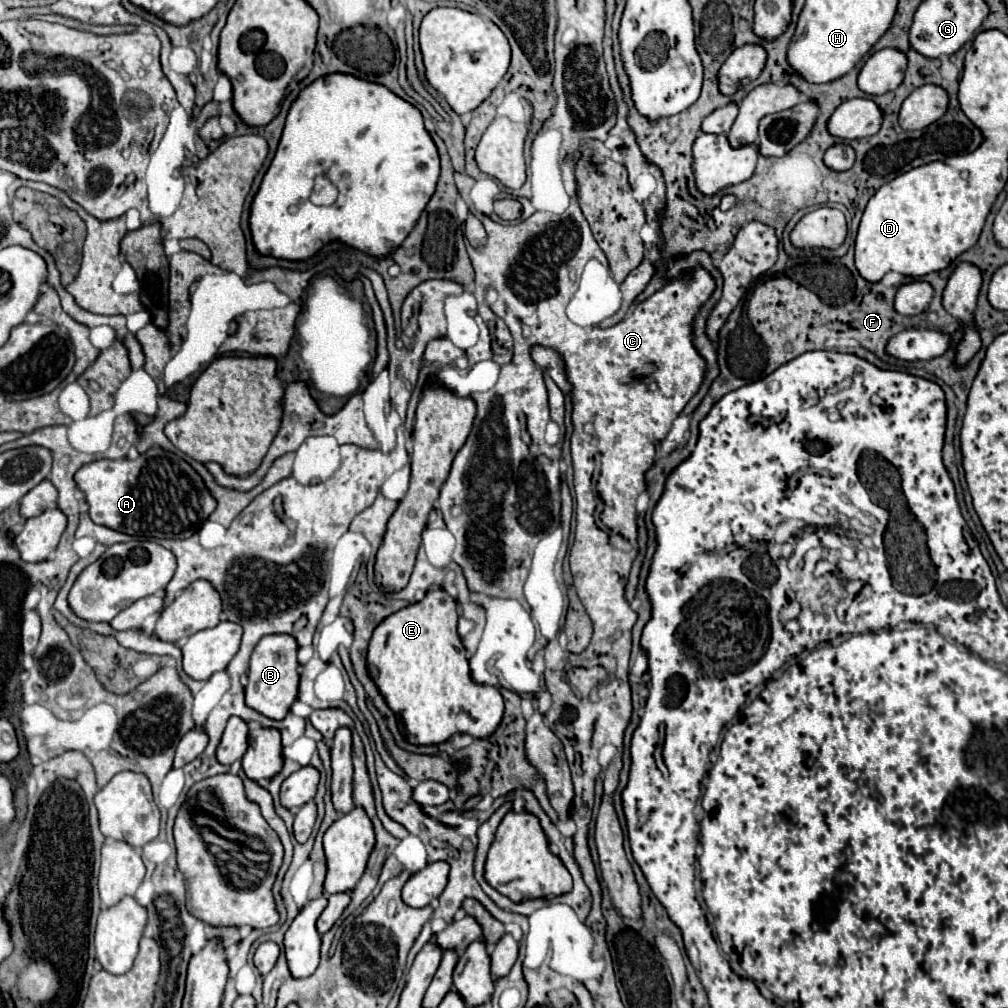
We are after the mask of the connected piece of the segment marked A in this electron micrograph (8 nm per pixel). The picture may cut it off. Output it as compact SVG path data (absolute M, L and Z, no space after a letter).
M159 446L149 448L135 460L95 460L79 468L73 478L77 488L85 494L89 516L95 524L139 538L189 538L197 534L197 528L201 528L201 524L217 506L213 496L209 496L209 490L205 488L201 476L181 456L165 452Z

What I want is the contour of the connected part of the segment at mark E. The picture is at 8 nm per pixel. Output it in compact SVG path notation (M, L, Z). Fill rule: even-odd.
M433 590L433 592L427 592L425 598L417 604L411 604L399 612L395 612L393 616L387 616L373 632L373 640L369 642L369 656L367 656L367 672L369 676L373 678L379 694L385 698L387 706L393 710L393 714L399 718L401 722L401 728L403 728L403 734L407 738L407 742L411 744L417 744L417 746L431 746L431 744L441 744L441 742L447 742L453 734L469 734L473 738L489 738L497 726L501 724L501 718L503 718L503 698L501 698L501 692L493 686L483 686L483 684L477 684L473 682L473 678L469 676L469 662L467 662L467 654L465 654L465 648L461 644L461 638L457 636L457 604L453 602L453 598L445 592L445 590Z

